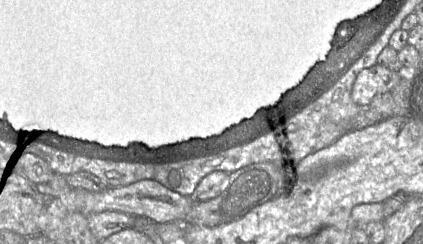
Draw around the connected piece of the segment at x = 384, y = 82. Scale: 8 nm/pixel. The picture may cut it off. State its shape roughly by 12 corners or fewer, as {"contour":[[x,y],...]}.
{"contour":[[376,64],[359,73],[352,99],[369,106],[390,92],[399,72]]}

